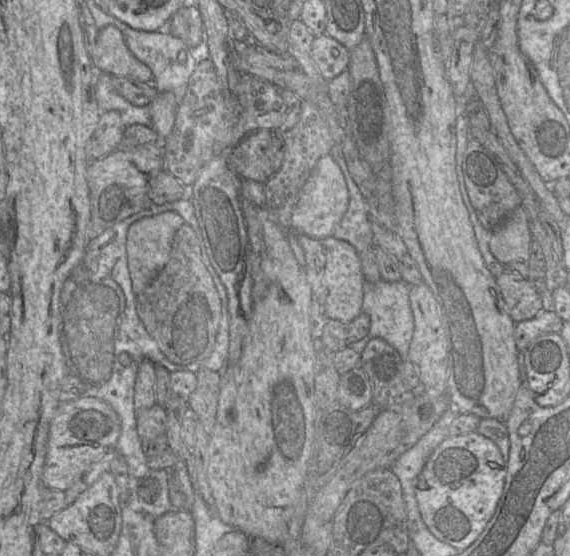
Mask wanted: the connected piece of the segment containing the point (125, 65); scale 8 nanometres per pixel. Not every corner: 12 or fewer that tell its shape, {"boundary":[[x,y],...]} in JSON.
{"boundary":[[115,26],[99,30],[92,60],[100,72],[152,82]]}

